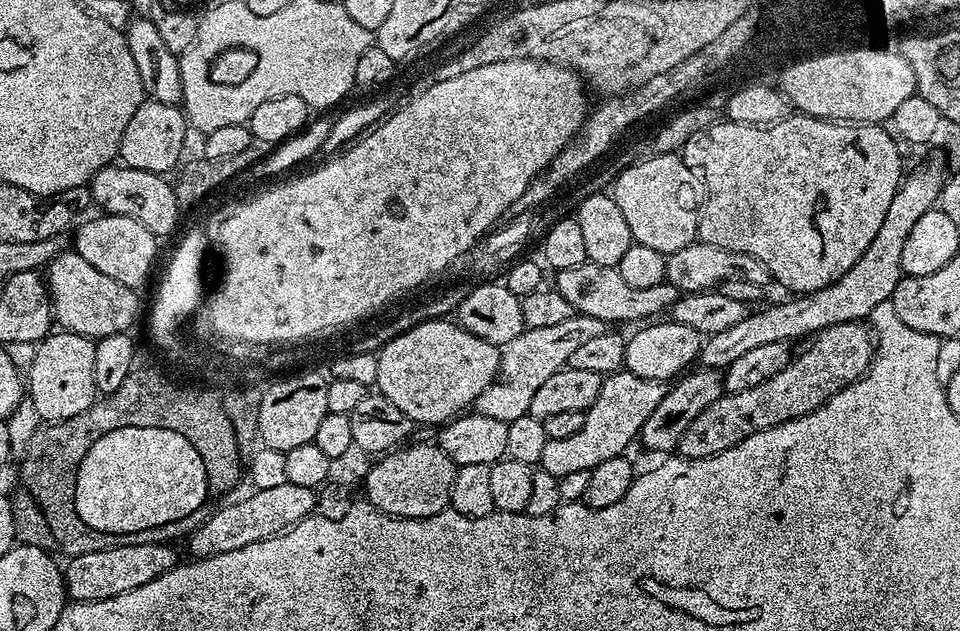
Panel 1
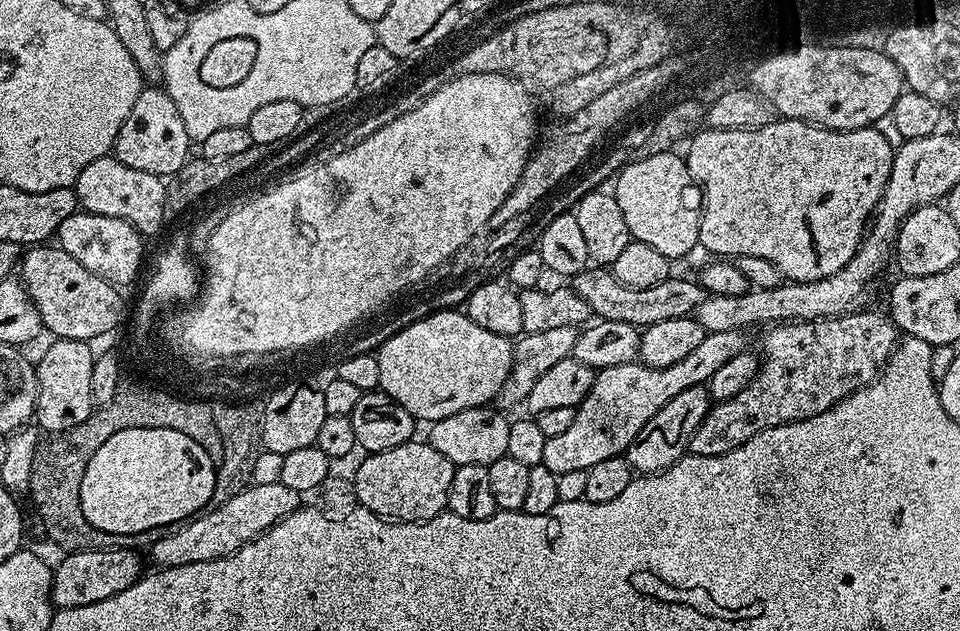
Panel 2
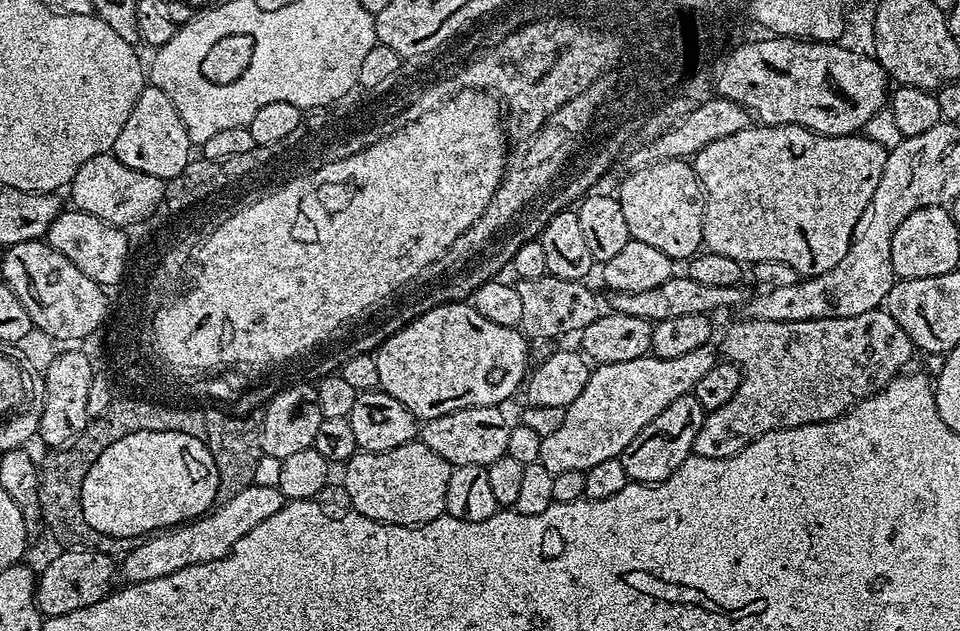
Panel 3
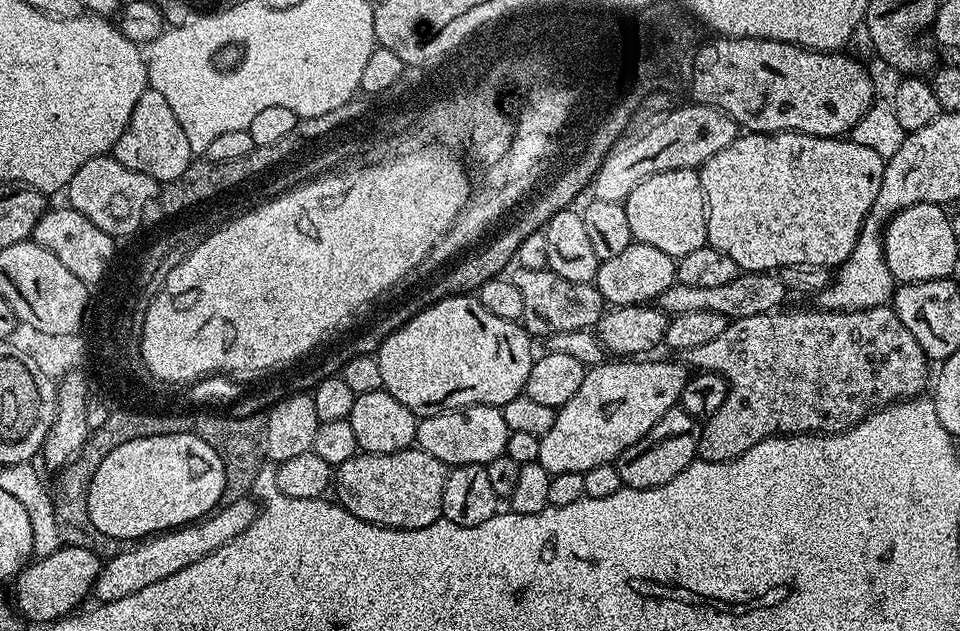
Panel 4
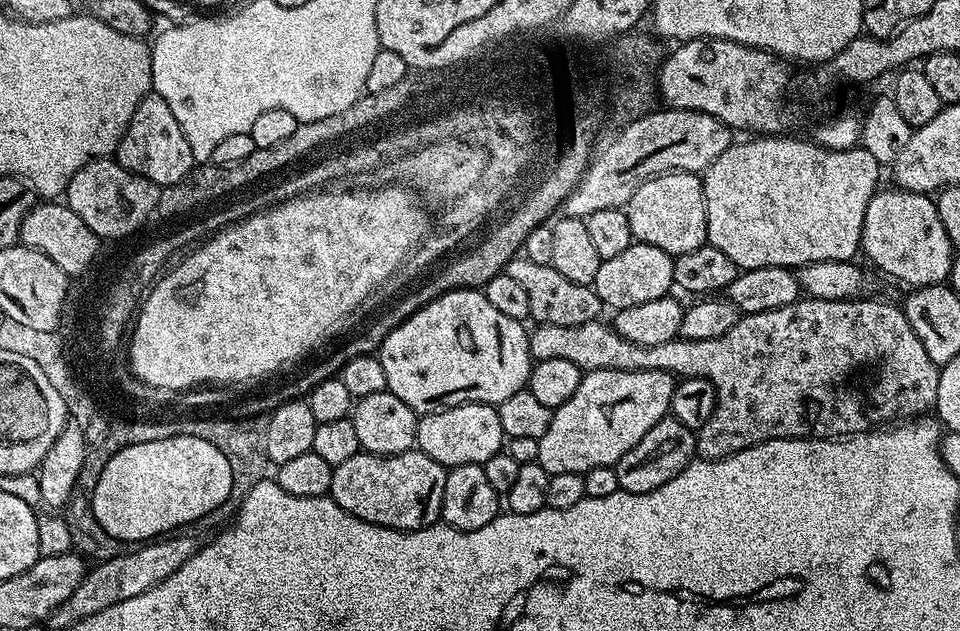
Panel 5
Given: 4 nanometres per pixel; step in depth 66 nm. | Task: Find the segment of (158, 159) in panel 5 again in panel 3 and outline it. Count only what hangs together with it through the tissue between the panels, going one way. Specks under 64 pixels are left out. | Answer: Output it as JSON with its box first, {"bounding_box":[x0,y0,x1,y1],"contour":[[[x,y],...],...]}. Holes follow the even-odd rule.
{"bounding_box":[111,86,194,182],"contour":[[[146,86],[142,94],[138,94],[138,102],[134,102],[134,110],[130,110],[130,118],[122,125],[111,150],[111,155],[122,162],[122,166],[130,166],[130,170],[142,170],[142,174],[154,174],[154,178],[165,182],[173,180],[186,170],[193,159],[194,146],[186,134],[186,126],[182,122],[182,114],[174,110],[174,102],[170,102],[170,94],[155,86]]]}

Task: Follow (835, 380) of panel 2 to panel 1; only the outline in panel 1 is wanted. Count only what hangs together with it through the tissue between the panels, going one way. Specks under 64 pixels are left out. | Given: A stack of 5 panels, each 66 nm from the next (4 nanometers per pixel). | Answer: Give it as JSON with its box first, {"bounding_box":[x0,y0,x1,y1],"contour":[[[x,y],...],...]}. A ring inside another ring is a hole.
{"bounding_box":[679,322,874,460],"contour":[[[846,322],[823,328],[807,344],[808,349],[805,352],[797,351],[791,362],[778,370],[778,374],[774,374],[774,378],[750,390],[722,395],[718,402],[706,406],[702,414],[693,416],[686,434],[682,434],[680,439],[679,455],[685,460],[710,458],[722,450],[730,450],[730,446],[742,442],[742,438],[758,434],[758,430],[802,418],[818,410],[818,406],[838,394],[838,390],[860,379],[872,365],[874,336],[869,325],[864,322]]]}

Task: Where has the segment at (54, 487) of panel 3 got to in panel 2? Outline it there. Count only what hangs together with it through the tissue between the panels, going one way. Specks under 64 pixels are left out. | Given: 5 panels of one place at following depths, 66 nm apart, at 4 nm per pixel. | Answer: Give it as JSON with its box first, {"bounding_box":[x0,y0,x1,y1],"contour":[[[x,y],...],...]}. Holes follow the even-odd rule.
{"bounding_box":[28,418,127,553],"contour":[[[86,418],[78,426],[59,434],[52,434],[36,447],[33,472],[30,474],[28,492],[32,496],[32,504],[44,523],[44,532],[65,553],[85,552],[91,548],[123,548],[127,545],[127,537],[115,536],[109,532],[98,530],[86,522],[86,514],[82,514],[80,505],[80,487],[82,474],[94,458],[94,450],[102,446],[102,442],[94,442],[90,438],[88,424],[92,419]]]}

